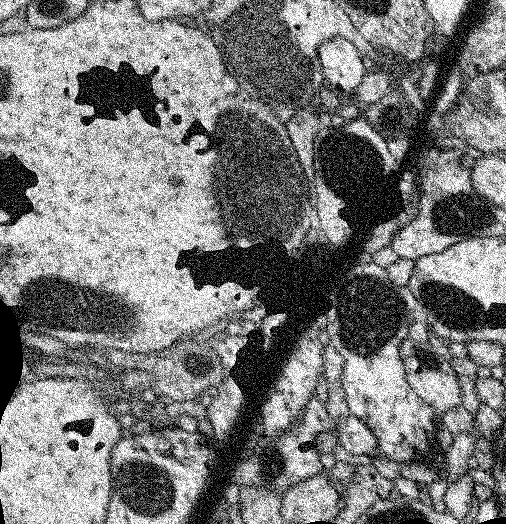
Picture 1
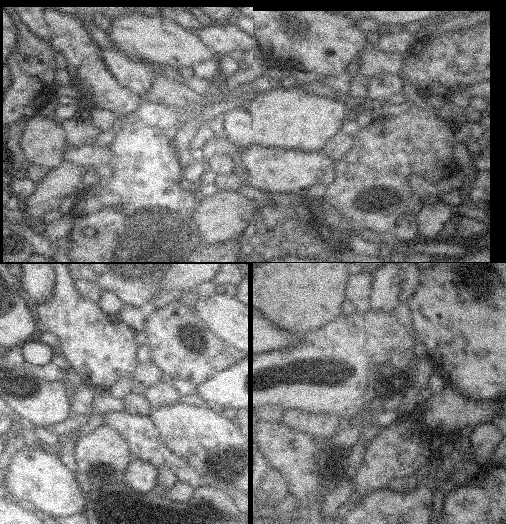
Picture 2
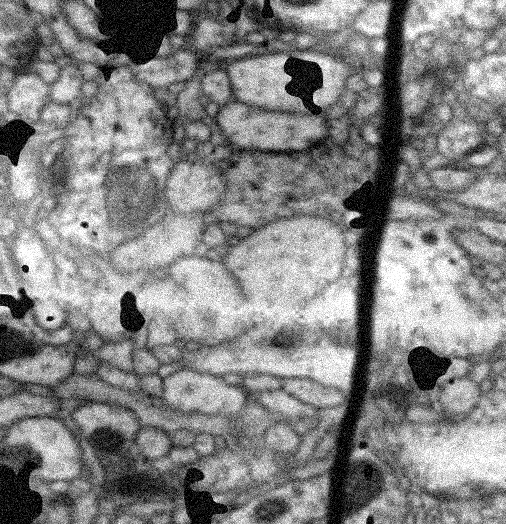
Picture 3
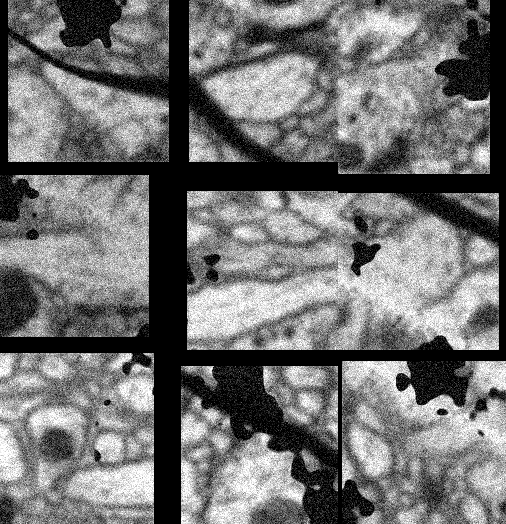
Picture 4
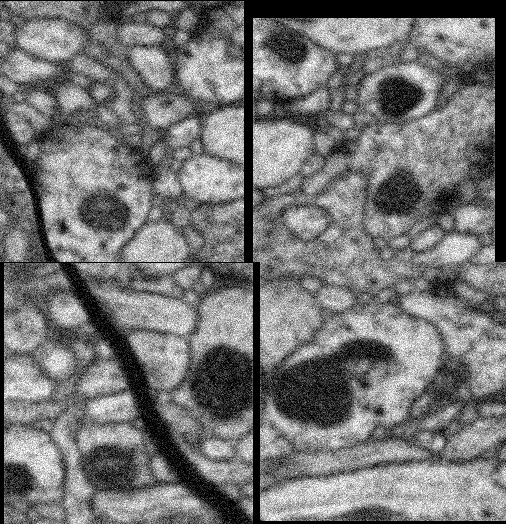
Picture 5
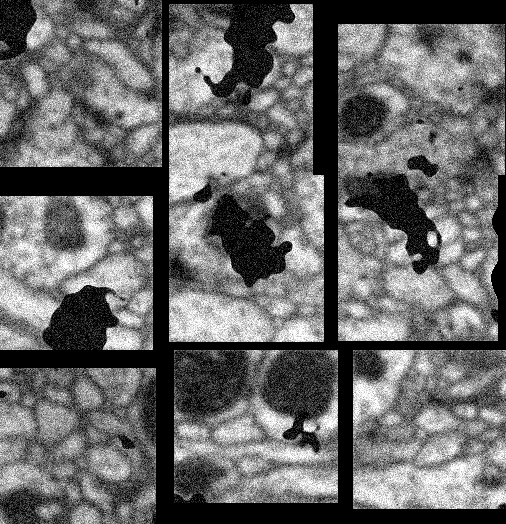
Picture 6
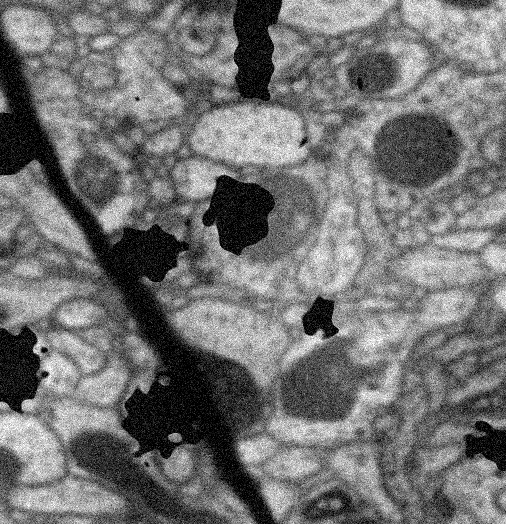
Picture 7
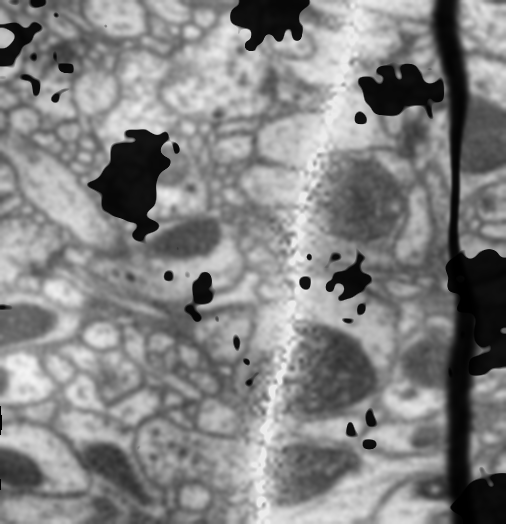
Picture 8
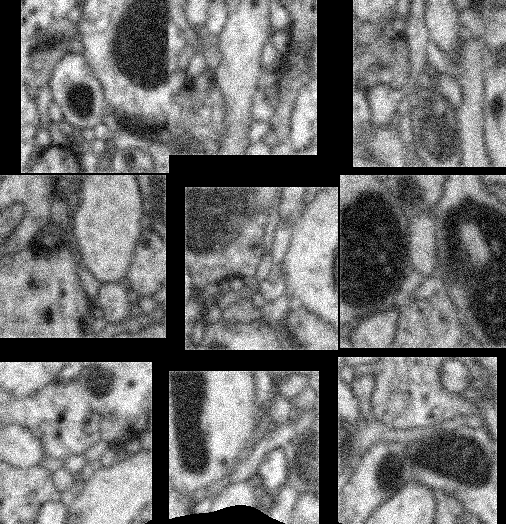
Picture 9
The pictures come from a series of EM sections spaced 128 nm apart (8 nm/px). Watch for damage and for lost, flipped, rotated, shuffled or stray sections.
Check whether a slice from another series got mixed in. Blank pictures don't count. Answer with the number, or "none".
1

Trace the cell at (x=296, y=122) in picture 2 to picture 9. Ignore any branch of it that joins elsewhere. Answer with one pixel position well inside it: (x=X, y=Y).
(x=108, y=223)

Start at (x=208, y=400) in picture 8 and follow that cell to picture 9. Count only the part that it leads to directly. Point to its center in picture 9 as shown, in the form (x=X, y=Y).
(x=373, y=334)

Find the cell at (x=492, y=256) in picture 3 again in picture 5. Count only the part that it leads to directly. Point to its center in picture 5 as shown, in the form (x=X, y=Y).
(x=498, y=280)

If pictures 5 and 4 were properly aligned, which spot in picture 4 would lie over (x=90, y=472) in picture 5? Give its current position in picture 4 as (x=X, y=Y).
(x=34, y=452)

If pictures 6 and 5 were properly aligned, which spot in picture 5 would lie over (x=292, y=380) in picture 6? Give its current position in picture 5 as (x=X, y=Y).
(x=315, y=392)

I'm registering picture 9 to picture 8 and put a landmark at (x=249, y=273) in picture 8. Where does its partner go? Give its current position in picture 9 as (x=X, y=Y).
(x=253, y=305)

